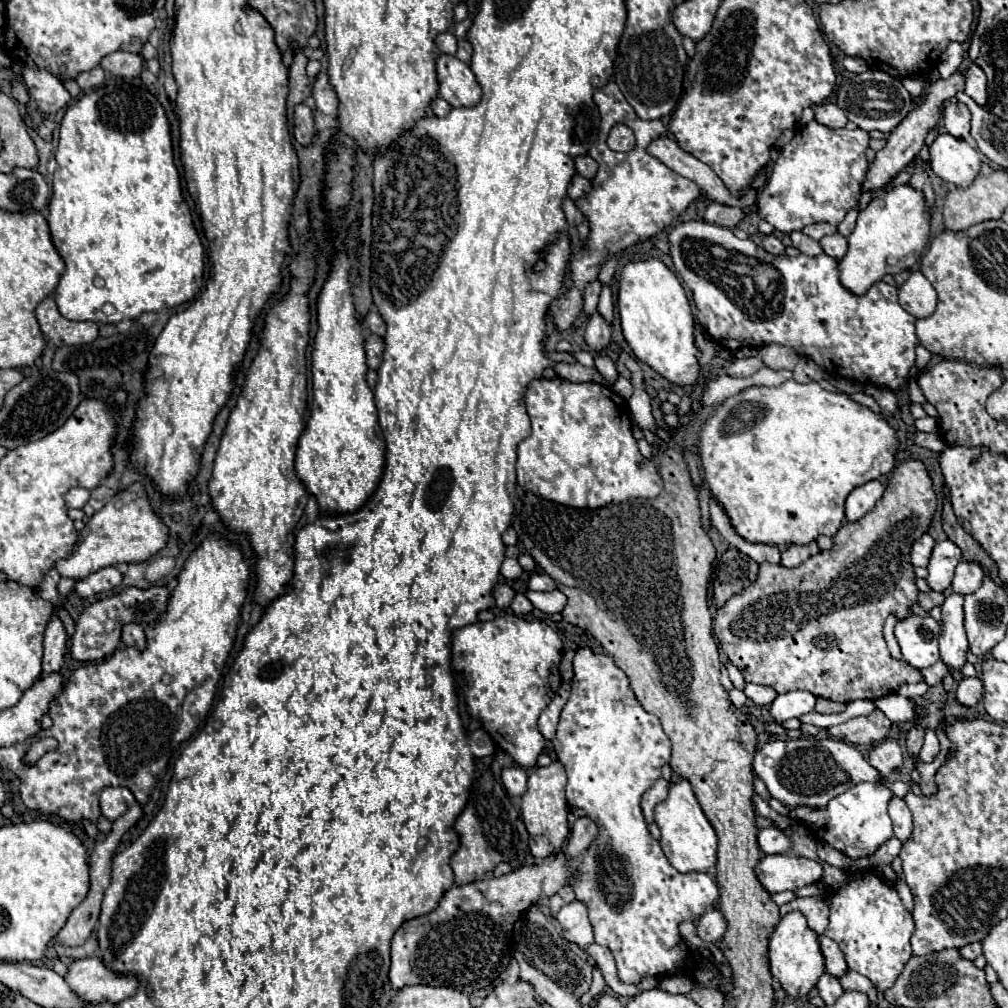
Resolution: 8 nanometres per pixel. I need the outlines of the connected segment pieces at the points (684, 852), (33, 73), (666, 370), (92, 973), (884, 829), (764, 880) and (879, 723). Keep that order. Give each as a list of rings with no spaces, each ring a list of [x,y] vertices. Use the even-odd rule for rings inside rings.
[[[688,779],[670,783],[668,797],[660,801],[654,809],[654,821],[662,833],[660,845],[668,861],[682,873],[688,871],[708,871],[716,865],[716,833],[708,819],[704,817]]]
[[[24,65],[22,79],[28,87],[28,93],[34,97],[40,111],[44,113],[56,113],[72,101],[68,91],[62,87],[62,81],[54,77],[48,69]]]
[[[646,259],[646,261],[630,261],[622,267],[618,277],[618,311],[622,321],[622,333],[630,349],[634,351],[636,359],[648,363],[654,371],[666,377],[670,383],[676,385],[692,385],[698,379],[698,349],[694,347],[694,319],[688,297],[678,281],[678,277],[660,261],[660,259]]]
[[[86,957],[76,959],[68,967],[66,983],[82,1001],[86,1003],[118,1003],[122,999],[128,999],[136,987],[138,981],[132,975],[116,975],[110,969],[104,967],[104,963],[98,957]]]
[[[858,783],[850,787],[846,793],[834,797],[822,809],[810,809],[806,805],[798,805],[798,807],[790,807],[786,817],[790,817],[800,825],[806,825],[816,839],[828,841],[830,847],[856,861],[874,855],[876,849],[894,835],[892,821],[886,811],[890,797],[892,791],[886,789],[882,783]]]
[[[790,853],[766,855],[756,865],[756,877],[762,887],[774,895],[780,891],[796,891],[822,877],[822,867],[810,859],[802,859]]]
[[[874,709],[868,717],[856,717],[856,719],[850,719],[846,723],[830,727],[828,733],[832,737],[842,739],[842,741],[852,743],[852,745],[872,747],[872,745],[884,741],[888,737],[890,729],[892,729],[890,719],[882,711]]]

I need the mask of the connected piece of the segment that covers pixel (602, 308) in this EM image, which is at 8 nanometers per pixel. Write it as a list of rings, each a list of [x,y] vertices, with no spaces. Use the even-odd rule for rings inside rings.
[[[604,287],[602,295],[600,295],[600,303],[598,303],[598,313],[602,313],[602,317],[606,317],[606,321],[612,321],[614,315],[614,305],[612,305],[612,289]]]

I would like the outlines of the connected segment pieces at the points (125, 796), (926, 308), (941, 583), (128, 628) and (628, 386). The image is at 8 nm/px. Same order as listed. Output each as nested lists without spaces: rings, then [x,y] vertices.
[[[106,787],[100,795],[100,809],[102,815],[110,821],[118,819],[132,803],[134,803],[134,795],[130,793],[130,789],[126,787]]]
[[[912,271],[910,279],[898,287],[898,299],[902,309],[916,319],[930,317],[936,309],[936,291],[920,271]]]
[[[940,541],[934,545],[930,563],[928,563],[928,577],[926,583],[932,591],[946,591],[952,585],[954,569],[962,561],[960,549],[952,541]]]
[[[124,625],[122,627],[122,643],[128,647],[144,649],[146,647],[146,637],[140,625]]]
[[[620,377],[616,383],[614,383],[614,391],[620,395],[620,397],[624,397],[626,401],[632,397],[632,393],[634,393],[634,387],[632,387],[632,383],[628,381],[628,379],[624,379],[624,377]]]

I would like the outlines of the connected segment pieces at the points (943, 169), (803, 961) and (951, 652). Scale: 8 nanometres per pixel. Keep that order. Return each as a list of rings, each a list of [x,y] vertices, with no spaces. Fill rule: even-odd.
[[[940,133],[930,145],[930,167],[948,183],[968,187],[980,175],[980,153],[950,133]]]
[[[792,911],[780,919],[780,923],[776,925],[776,929],[770,937],[768,961],[770,961],[772,977],[780,981],[782,989],[790,997],[804,997],[816,987],[818,977],[824,973],[824,957],[820,953],[818,937],[812,929],[808,929],[802,913]]]
[[[946,593],[946,599],[942,603],[942,631],[940,631],[940,659],[954,667],[962,669],[966,663],[966,651],[968,641],[964,633],[964,611],[962,611],[962,595],[960,593]]]

